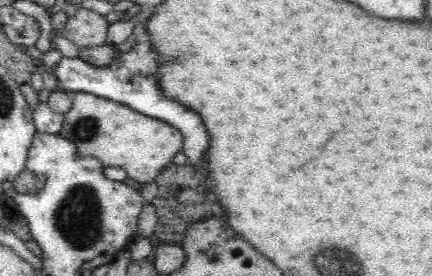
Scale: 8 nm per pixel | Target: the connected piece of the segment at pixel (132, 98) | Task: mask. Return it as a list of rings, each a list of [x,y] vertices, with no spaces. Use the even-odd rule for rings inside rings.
[[[146,37],[138,40],[131,52],[122,55],[122,61],[109,64],[107,68],[95,68],[79,58],[66,58],[61,56],[53,68],[53,74],[58,80],[59,89],[72,93],[91,93],[101,98],[112,100],[131,107],[133,110],[149,116],[152,119],[161,120],[176,128],[182,136],[182,150],[188,158],[187,163],[202,168],[201,152],[207,146],[207,134],[203,130],[203,124],[195,112],[185,110],[174,100],[169,100],[160,93],[155,80],[155,53],[151,51],[151,45]]]

